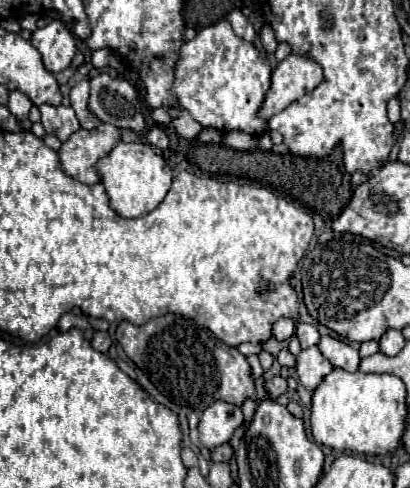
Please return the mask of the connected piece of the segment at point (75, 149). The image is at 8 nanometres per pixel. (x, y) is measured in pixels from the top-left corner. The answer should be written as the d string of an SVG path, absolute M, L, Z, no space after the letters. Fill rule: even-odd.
M100 124L96 130L76 130L66 142L62 142L58 152L62 172L88 186L100 182L94 164L106 156L118 140L120 132L110 124Z

